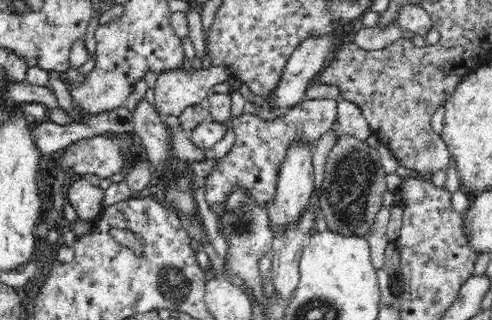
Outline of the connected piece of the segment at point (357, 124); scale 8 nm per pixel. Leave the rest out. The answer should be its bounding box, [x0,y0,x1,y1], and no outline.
[333,99,372,140]

